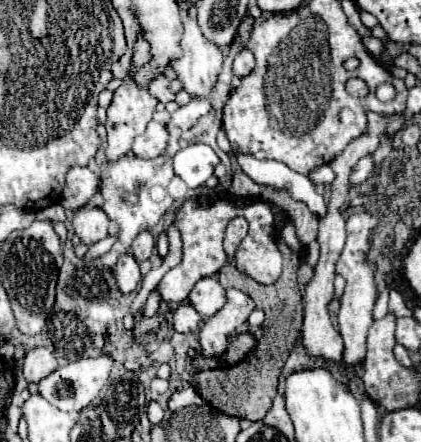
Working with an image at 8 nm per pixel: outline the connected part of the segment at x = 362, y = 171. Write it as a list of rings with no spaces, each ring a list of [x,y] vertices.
[[[366,155],[362,161],[358,161],[358,165],[352,169],[350,173],[350,187],[356,187],[360,183],[364,183],[368,179],[372,171],[372,155]]]

